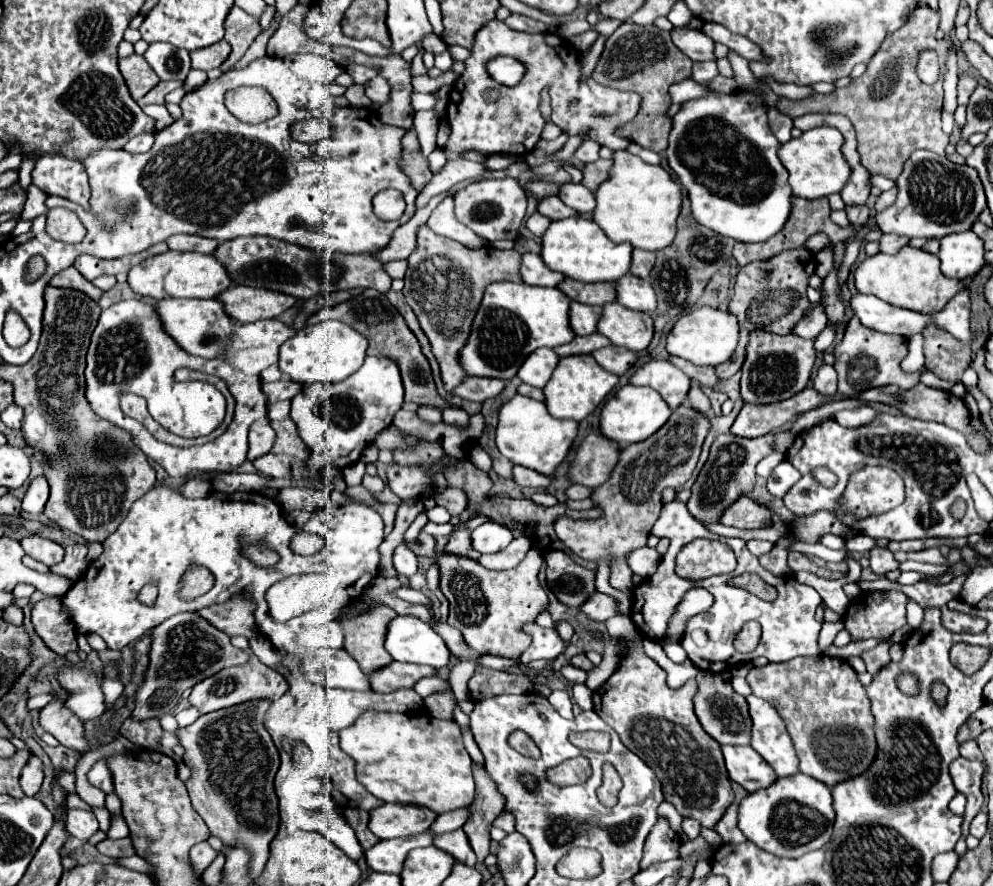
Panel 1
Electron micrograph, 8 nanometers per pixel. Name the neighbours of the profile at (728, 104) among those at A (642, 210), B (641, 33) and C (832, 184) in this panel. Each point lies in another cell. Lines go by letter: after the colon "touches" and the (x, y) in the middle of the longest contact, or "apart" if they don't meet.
A: touches (681, 184)
B: touches (668, 136)
C: touches (786, 170)

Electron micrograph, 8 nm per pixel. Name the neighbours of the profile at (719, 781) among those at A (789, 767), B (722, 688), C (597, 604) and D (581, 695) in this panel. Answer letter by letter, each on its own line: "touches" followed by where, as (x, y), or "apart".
A: apart
B: touches (699, 719)
C: touches (612, 616)
D: touches (592, 699)

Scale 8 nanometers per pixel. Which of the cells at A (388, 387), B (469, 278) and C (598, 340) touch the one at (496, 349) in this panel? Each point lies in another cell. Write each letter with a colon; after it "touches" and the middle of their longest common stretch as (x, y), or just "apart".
A: apart
B: touches (473, 319)
C: touches (566, 342)

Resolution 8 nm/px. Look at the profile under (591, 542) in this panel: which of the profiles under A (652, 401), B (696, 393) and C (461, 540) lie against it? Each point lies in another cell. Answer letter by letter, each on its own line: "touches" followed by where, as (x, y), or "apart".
A: touches (651, 435)
B: touches (695, 409)
C: apart

